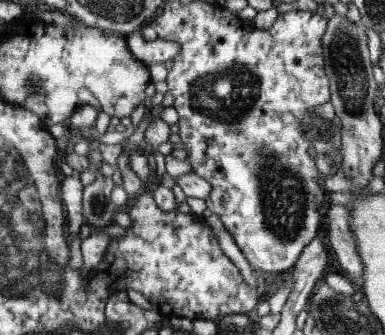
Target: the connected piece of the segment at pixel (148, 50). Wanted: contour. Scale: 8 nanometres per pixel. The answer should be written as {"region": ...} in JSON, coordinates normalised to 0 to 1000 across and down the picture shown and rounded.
{"region":[[[366,90],[343,96],[330,110],[338,158],[358,182],[390,194],[442,182],[465,155],[468,131],[447,119],[405,113],[400,122],[382,122],[369,107]]]}

